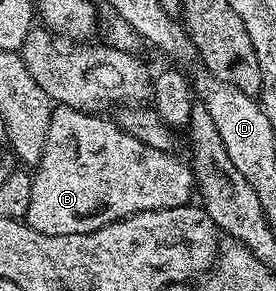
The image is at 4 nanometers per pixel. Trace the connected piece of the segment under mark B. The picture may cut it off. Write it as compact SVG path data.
M58 106L50 113L50 125L48 126L48 134L46 135L46 146L42 151L42 157L38 160L36 167L32 172L30 182L30 197L24 205L24 223L32 230L36 230L40 234L88 234L92 230L100 230L100 226L108 226L117 220L128 218L137 212L147 212L148 210L164 210L165 208L182 208L191 203L196 196L196 185L194 182L193 167L185 159L179 158L177 155L169 152L161 152L160 150L152 150L152 146L148 146L144 142L140 142L140 138L132 138L132 134L128 134L113 119L105 120L105 115L91 114L89 112L78 112L75 108Z

